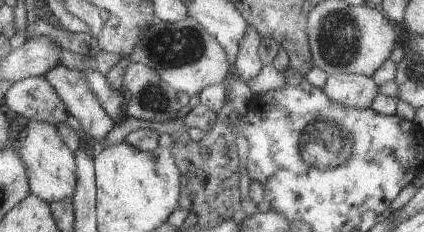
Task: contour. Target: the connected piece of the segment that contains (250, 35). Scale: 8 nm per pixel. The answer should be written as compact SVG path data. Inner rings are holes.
M247 25L247 31L238 45L238 56L235 60L237 75L244 82L257 77L264 66L258 53L259 45L261 45L259 31L253 25Z

